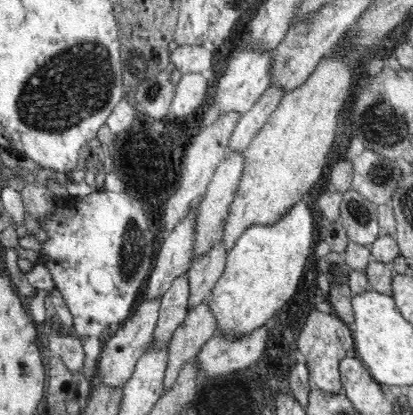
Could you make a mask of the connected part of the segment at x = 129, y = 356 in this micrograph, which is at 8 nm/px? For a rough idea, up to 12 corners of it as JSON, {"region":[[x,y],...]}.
{"region":[[161,298],[141,302],[102,344],[93,378],[117,387],[148,351]]}

